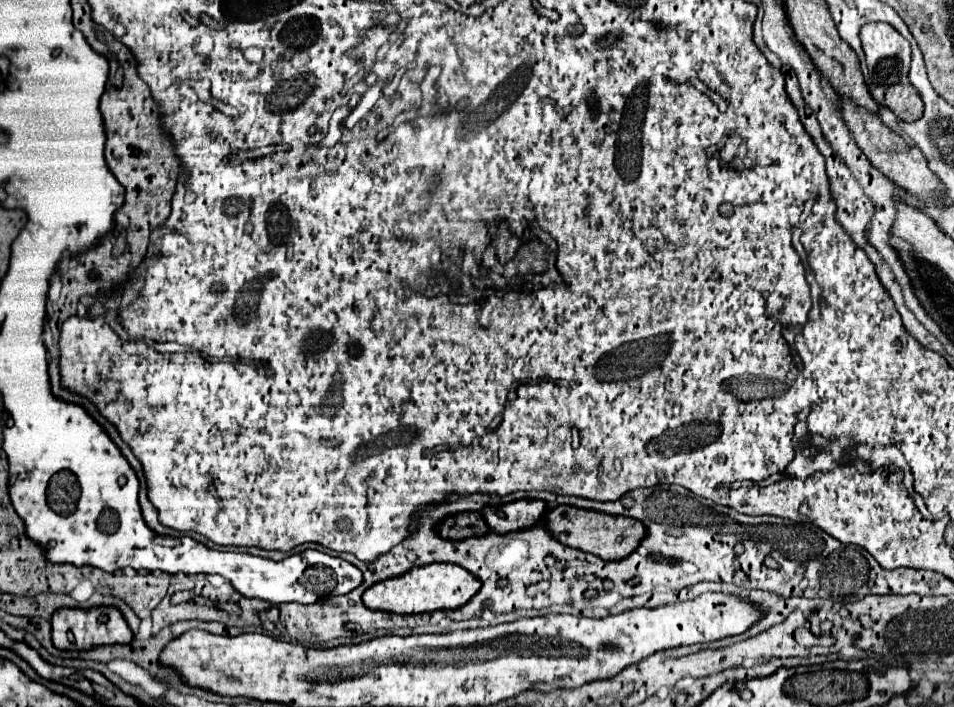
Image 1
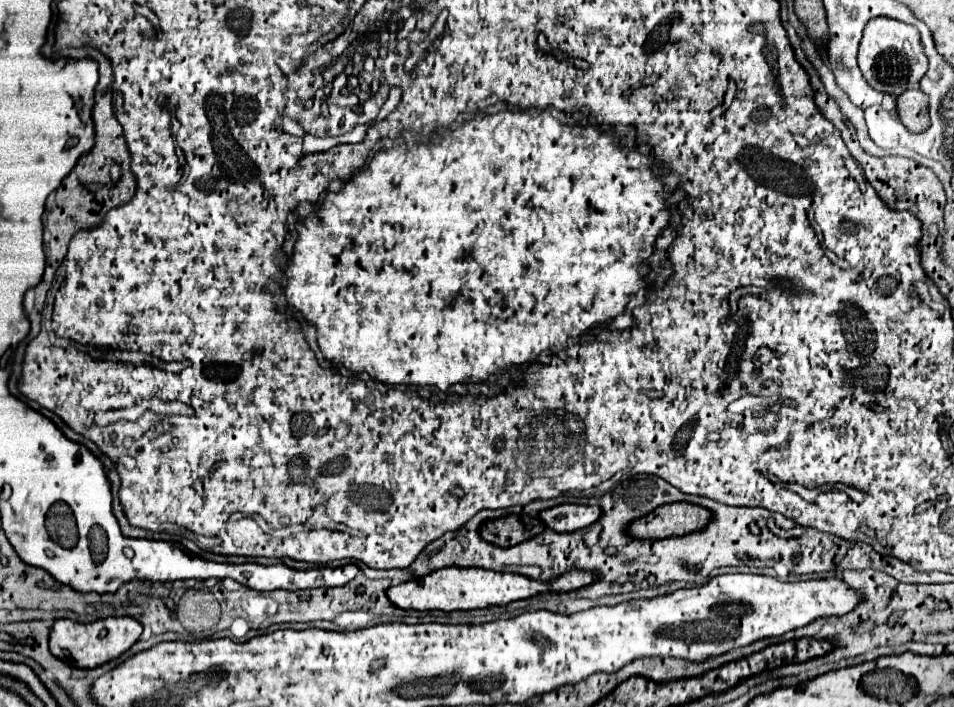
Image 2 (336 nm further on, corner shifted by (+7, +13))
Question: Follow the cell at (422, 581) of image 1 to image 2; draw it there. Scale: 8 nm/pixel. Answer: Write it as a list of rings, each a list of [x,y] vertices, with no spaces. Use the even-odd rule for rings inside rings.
[[[448,566],[434,570],[432,574],[426,574],[422,580],[408,580],[398,586],[390,586],[386,590],[390,602],[402,610],[472,610],[472,608],[486,608],[486,606],[504,606],[508,602],[520,600],[520,598],[530,598],[548,590],[556,592],[570,592],[582,586],[588,586],[594,582],[592,572],[582,572],[582,570],[570,570],[568,574],[560,576],[558,580],[550,584],[542,584],[536,580],[530,580],[522,574],[504,574],[504,572],[494,572],[486,568],[458,568],[458,566]]]

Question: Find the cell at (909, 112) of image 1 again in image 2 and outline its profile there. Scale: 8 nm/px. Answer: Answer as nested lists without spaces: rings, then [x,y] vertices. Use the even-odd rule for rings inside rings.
[[[906,90],[898,96],[896,112],[908,130],[920,132],[928,128],[928,96],[920,90]]]

